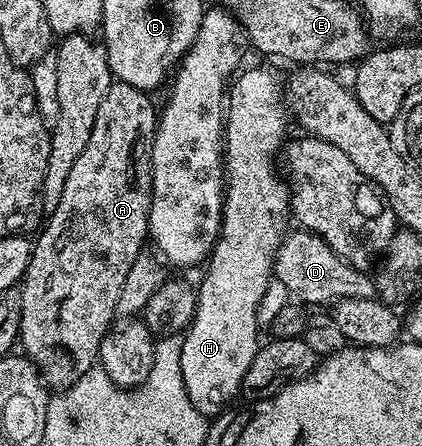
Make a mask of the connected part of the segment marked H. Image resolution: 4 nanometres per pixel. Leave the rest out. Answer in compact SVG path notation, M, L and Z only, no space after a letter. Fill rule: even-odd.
M256 66L245 74L237 73L226 95L226 121L222 126L222 142L226 147L226 189L222 194L222 221L219 223L219 237L215 239L203 267L204 279L196 290L196 314L191 325L182 334L184 343L180 357L186 396L190 396L190 404L194 404L194 408L198 408L198 412L205 416L215 416L229 409L235 403L232 401L240 394L246 368L250 368L258 349L258 308L269 282L274 278L274 259L276 250L280 247L281 232L289 229L290 187L282 177L277 162L286 142L283 130L287 128L288 122L290 126L290 118L286 113L281 87L280 90L276 87L279 82L279 76L270 67Z

